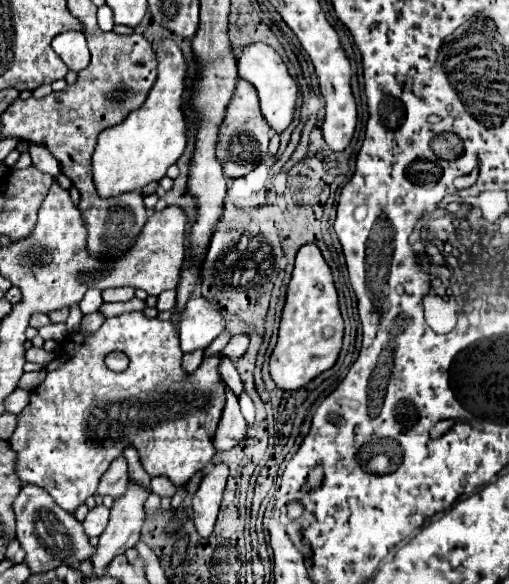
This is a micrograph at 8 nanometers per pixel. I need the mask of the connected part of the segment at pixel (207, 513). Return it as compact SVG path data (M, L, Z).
M224 462L214 464L212 470L200 482L196 496L192 498L192 520L196 524L198 534L204 538L210 536L210 532L214 528L222 492L226 486L226 478L228 478L228 464L224 464Z

